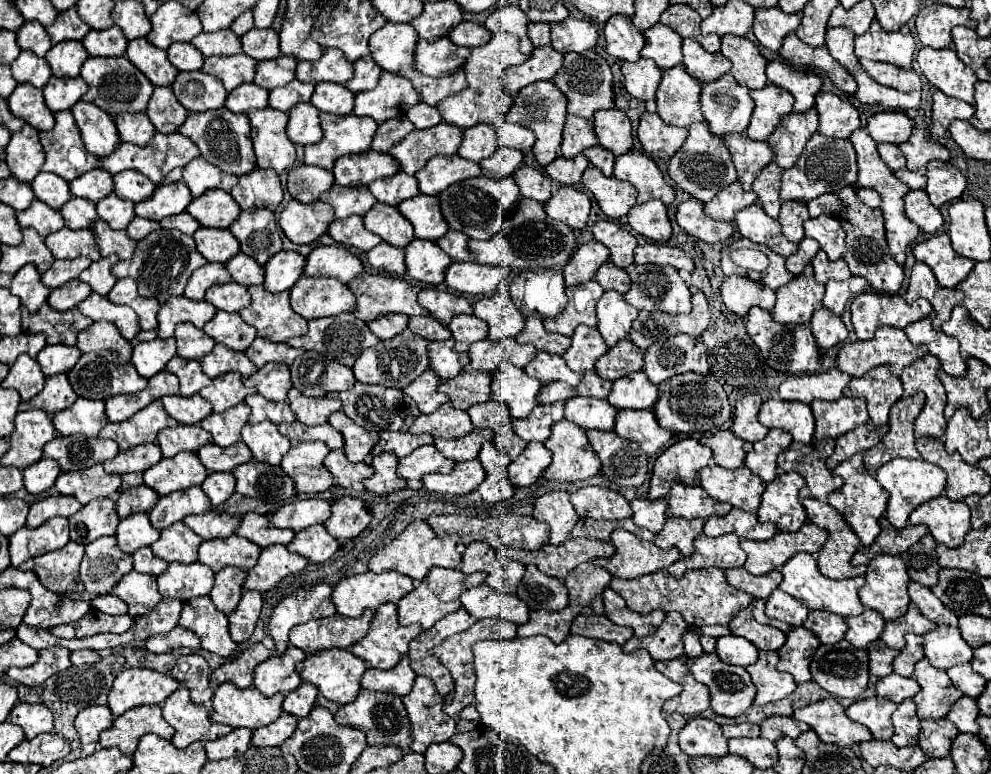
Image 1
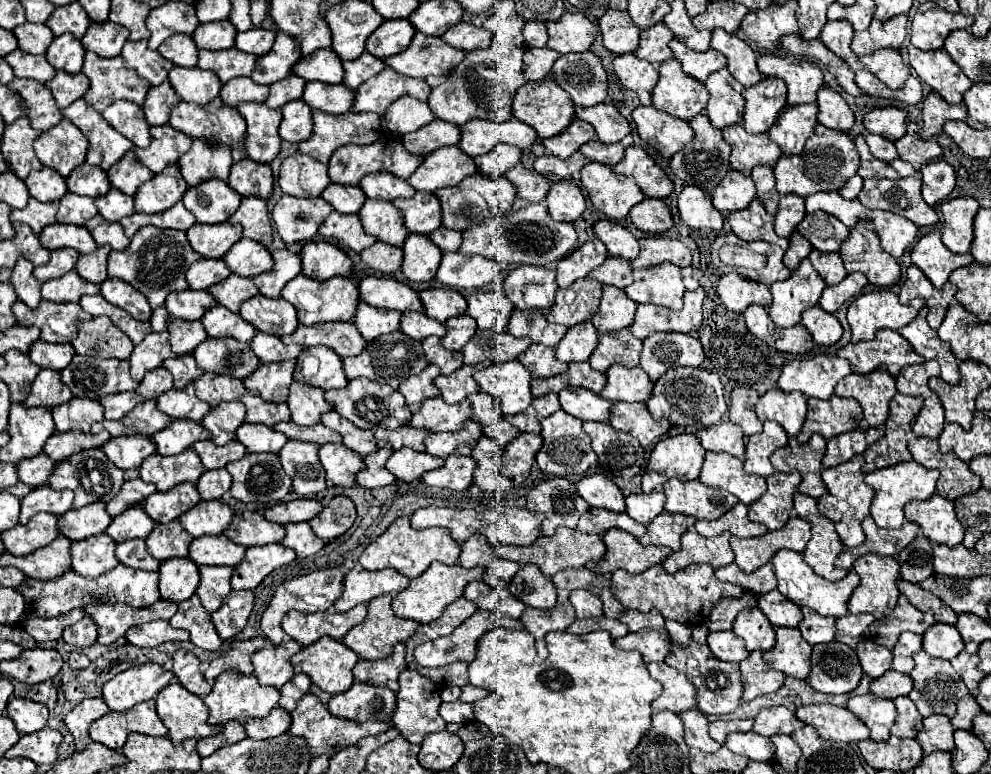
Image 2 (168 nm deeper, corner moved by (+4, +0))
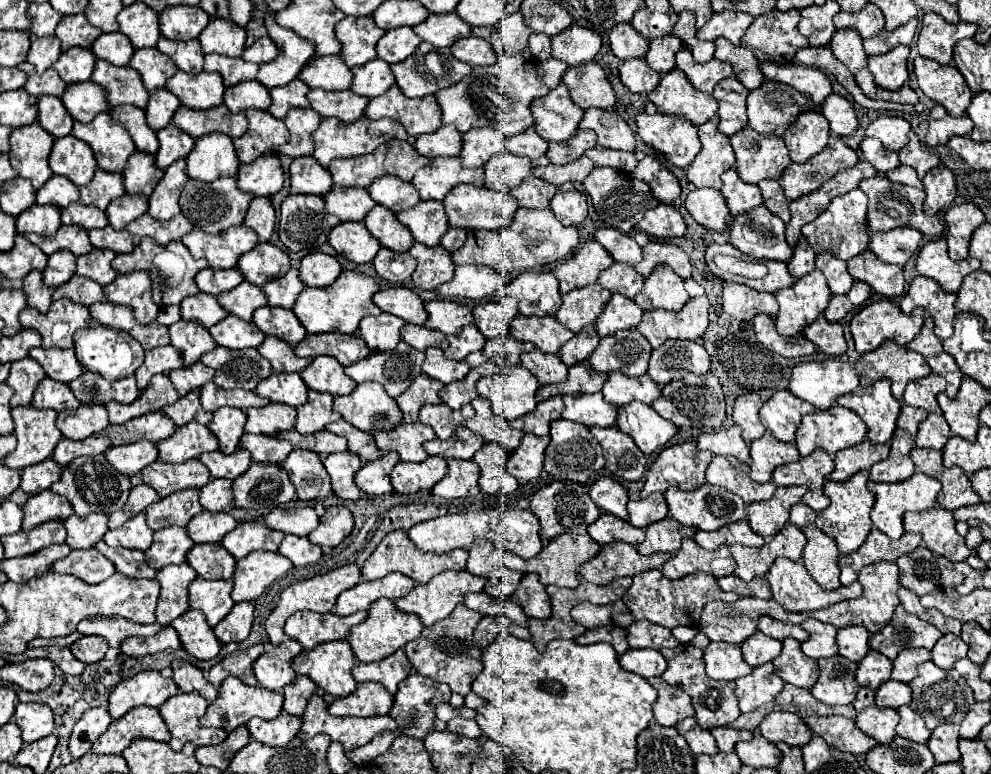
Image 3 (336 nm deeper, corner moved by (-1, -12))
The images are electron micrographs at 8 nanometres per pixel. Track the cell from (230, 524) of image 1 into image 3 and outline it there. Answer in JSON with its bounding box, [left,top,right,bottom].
[187,510,237,544]

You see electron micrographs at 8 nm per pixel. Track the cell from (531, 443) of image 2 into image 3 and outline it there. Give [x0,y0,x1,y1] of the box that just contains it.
[507,432,549,480]

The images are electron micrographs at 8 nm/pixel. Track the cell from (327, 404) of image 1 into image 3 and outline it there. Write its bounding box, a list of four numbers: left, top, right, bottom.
[295,390,341,436]

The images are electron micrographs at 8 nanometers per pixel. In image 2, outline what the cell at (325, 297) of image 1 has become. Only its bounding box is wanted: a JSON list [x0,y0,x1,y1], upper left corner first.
[282,274,360,326]

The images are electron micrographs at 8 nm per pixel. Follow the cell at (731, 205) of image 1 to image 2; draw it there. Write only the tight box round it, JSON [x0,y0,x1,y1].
[712,170,756,212]

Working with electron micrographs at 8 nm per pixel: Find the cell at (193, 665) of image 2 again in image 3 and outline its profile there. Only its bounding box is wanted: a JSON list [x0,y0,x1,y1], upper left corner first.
[171,660,217,702]

